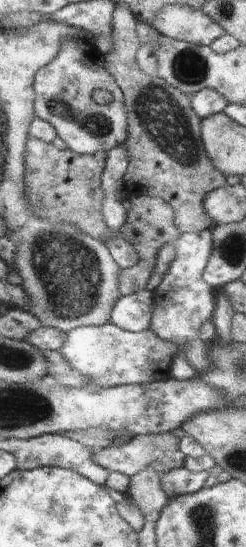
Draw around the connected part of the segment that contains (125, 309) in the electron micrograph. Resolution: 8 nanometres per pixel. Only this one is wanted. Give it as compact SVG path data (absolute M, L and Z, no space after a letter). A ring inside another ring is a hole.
M143 289L137 294L120 297L109 320L123 330L138 333L149 329L153 309L153 294Z

